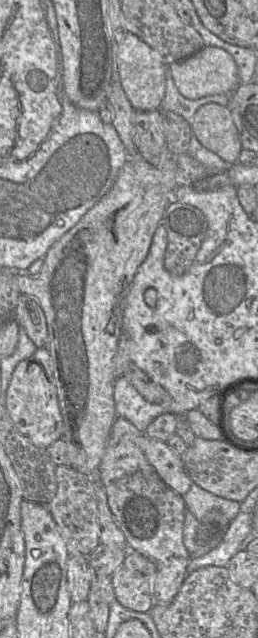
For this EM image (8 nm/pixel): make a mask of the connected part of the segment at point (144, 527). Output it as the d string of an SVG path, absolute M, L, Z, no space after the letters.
M117 416L113 422L106 450L98 468L98 477L105 489L108 505L114 520L125 536L129 551L137 551L156 563L157 571L152 583L153 600L155 605L167 606L173 602L183 585L188 574L187 567L189 559L204 556L218 547L230 526L231 520L219 510L211 510L208 512L199 520L194 551L193 554L189 554L183 543L183 528L186 513L186 505L183 496L172 490L159 477L137 445L137 437L142 433L144 432L139 431L131 422L123 417Z

